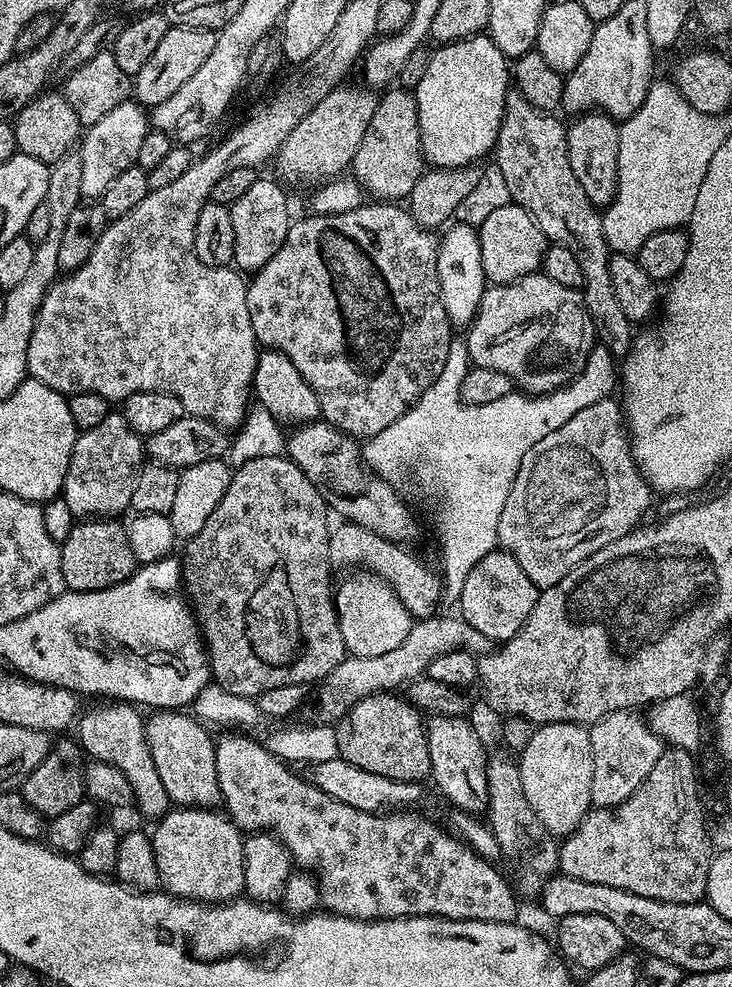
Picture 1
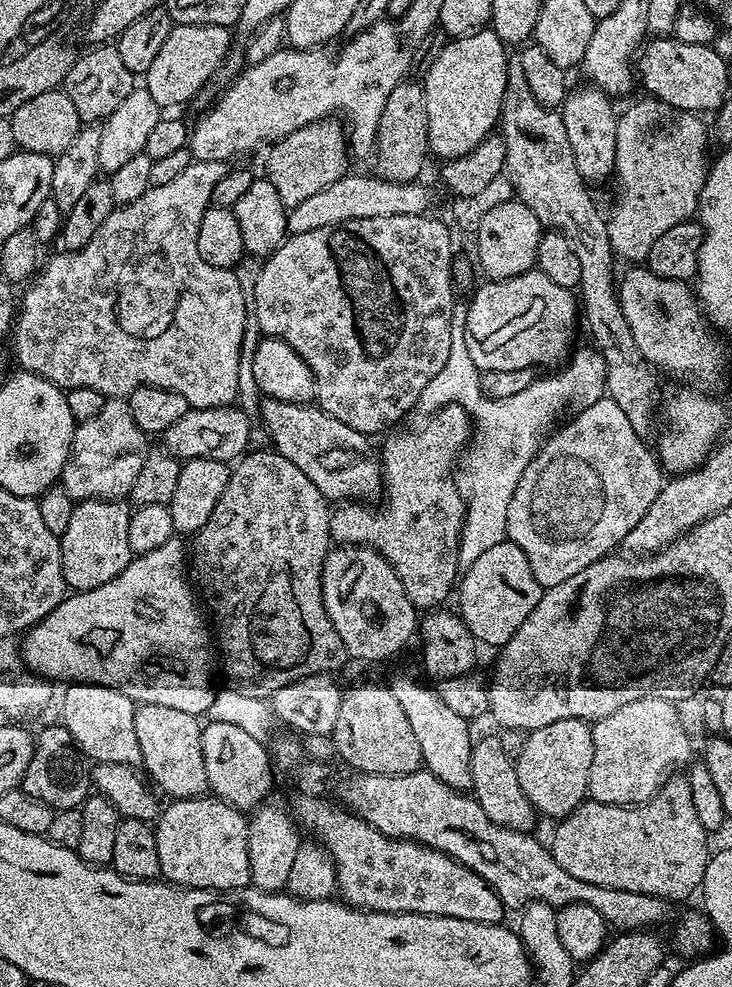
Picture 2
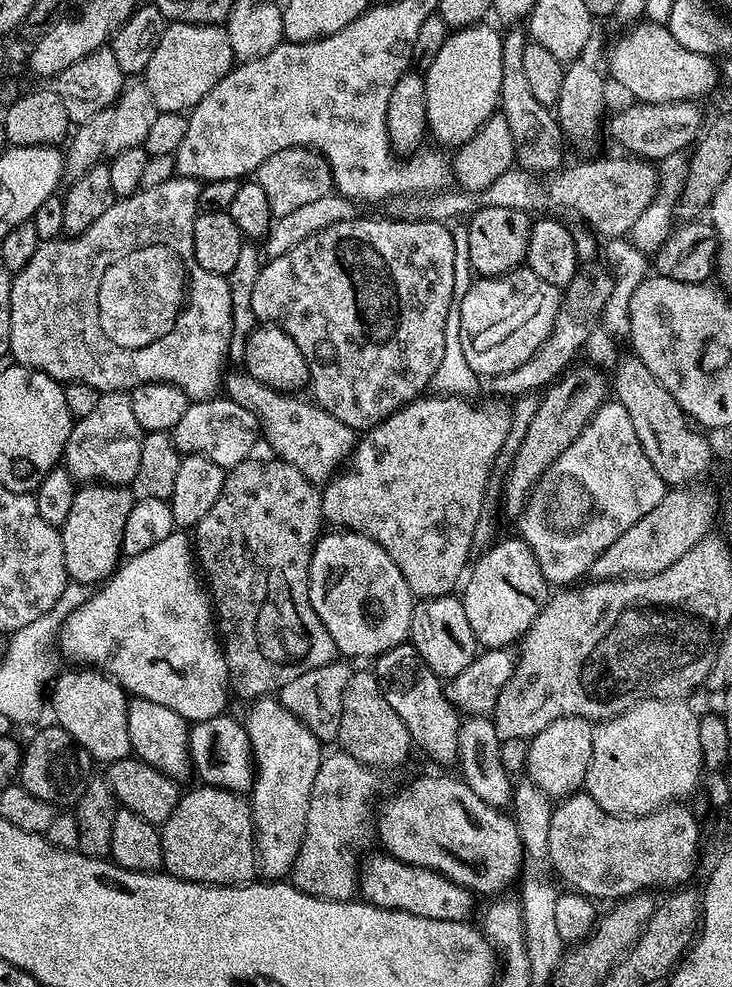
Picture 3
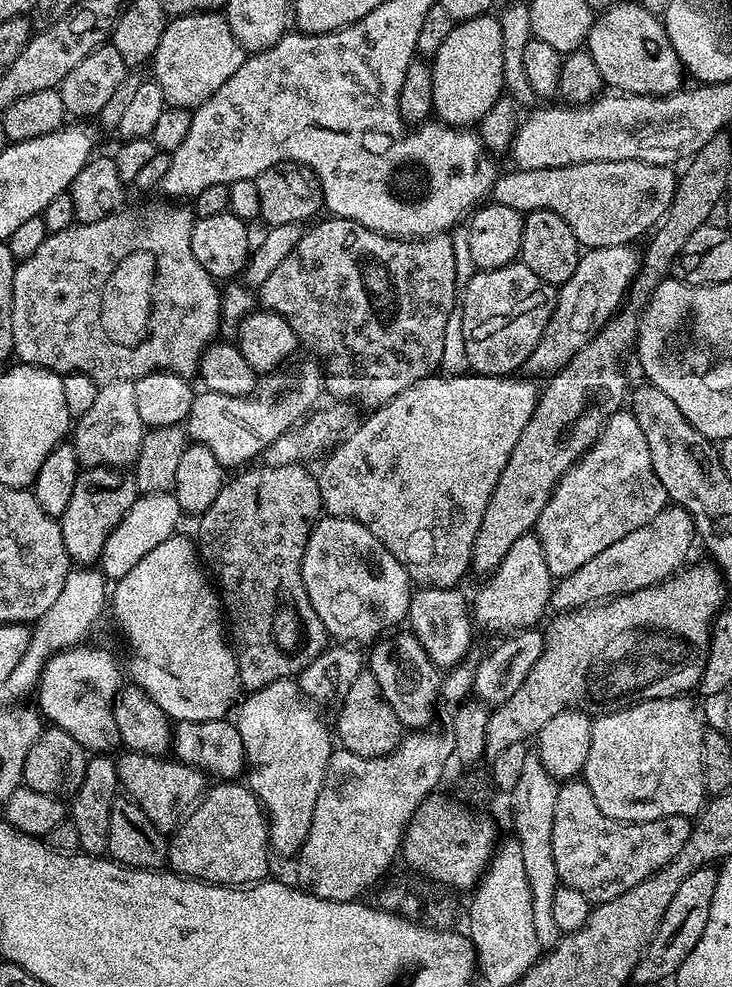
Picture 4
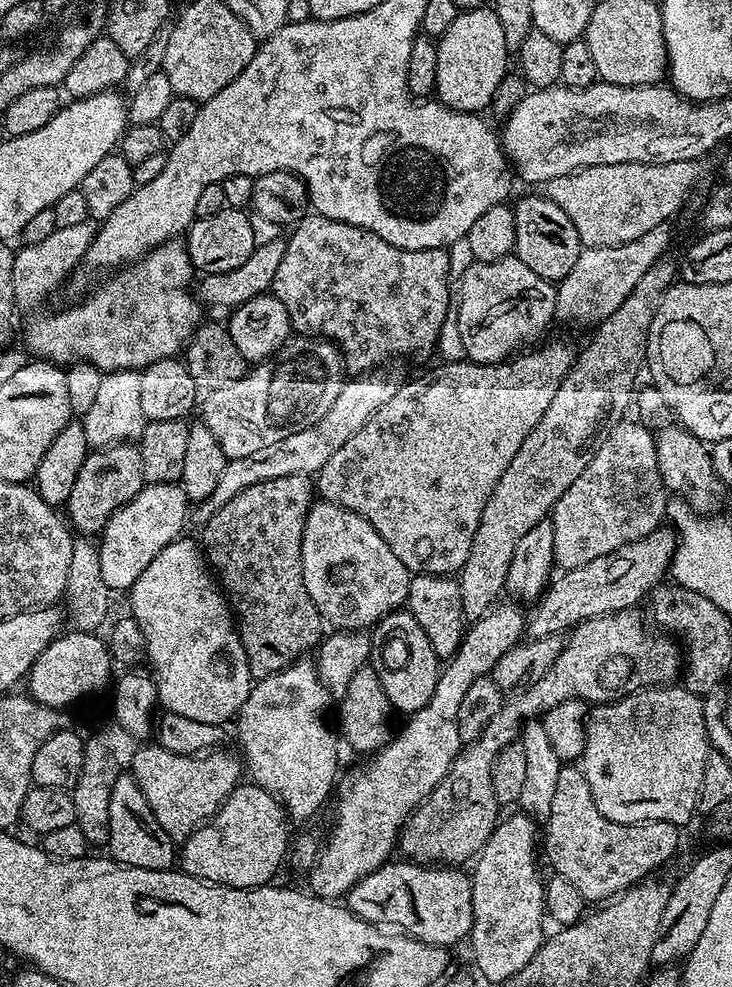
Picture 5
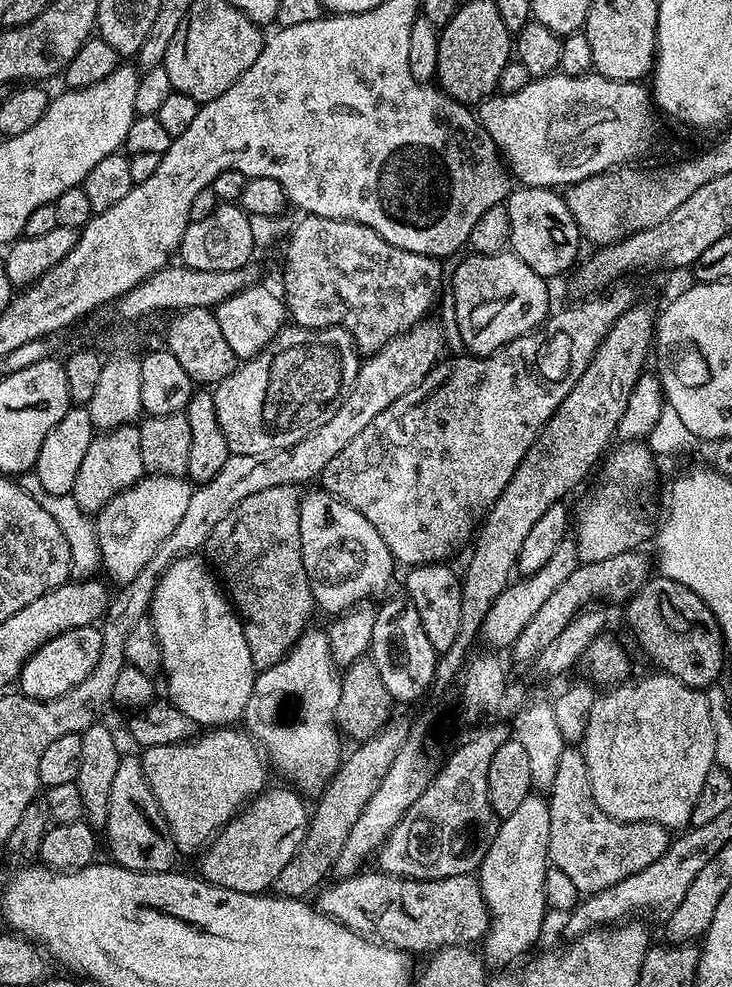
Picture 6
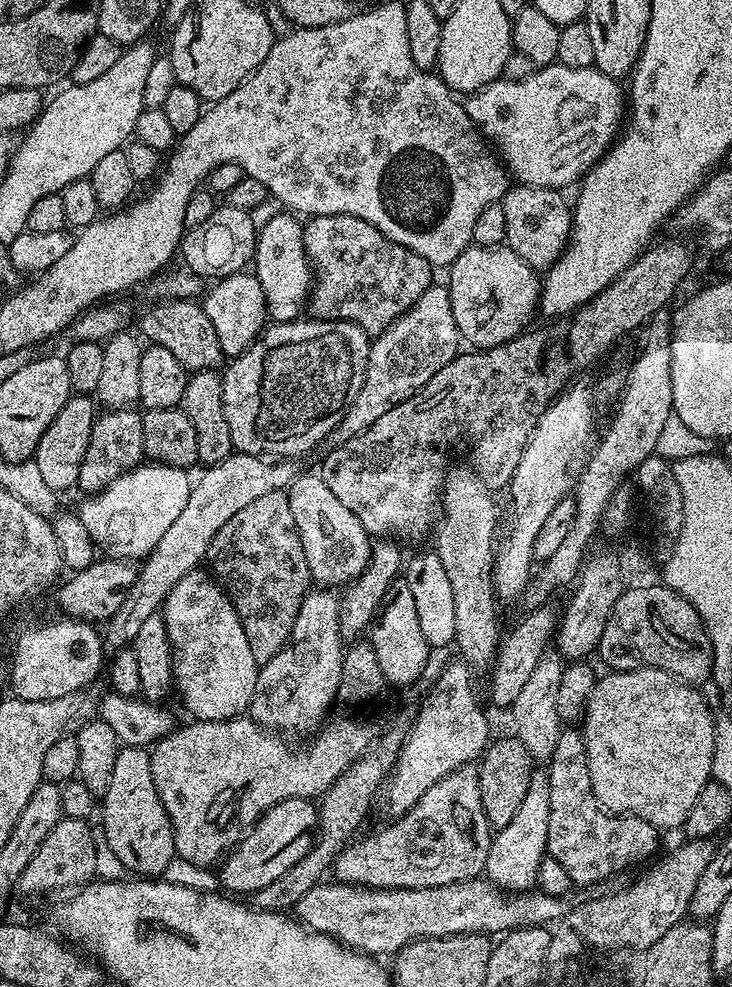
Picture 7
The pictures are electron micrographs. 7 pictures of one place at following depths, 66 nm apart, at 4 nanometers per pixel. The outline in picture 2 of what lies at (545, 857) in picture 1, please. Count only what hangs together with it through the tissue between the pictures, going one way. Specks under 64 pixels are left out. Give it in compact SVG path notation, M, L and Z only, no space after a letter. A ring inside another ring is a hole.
M499 735L484 736L475 741L470 754L470 772L472 774L471 795L486 810L486 818L490 822L498 822L498 826L506 826L510 830L531 833L538 821L538 813L531 802L522 794L522 786L518 786L516 761L506 754L500 744Z

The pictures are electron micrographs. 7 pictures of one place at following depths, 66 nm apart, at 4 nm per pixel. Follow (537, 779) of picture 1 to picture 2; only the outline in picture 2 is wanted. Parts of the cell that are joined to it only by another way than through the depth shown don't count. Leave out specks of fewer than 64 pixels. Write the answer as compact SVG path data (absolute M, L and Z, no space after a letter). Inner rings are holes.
M566 718L527 733L522 750L514 759L518 786L522 786L522 794L526 794L537 813L541 817L569 816L588 796L590 762L594 762L594 742L589 721Z

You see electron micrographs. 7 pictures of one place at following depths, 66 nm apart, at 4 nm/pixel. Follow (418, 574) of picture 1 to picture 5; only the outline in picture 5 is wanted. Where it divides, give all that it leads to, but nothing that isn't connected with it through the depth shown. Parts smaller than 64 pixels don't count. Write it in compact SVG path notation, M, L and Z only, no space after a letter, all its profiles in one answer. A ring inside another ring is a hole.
M552 340L549 344L542 345L541 348L535 348L521 351L503 360L500 364L475 364L474 361L467 358L444 362L439 365L441 368L432 368L425 376L420 376L417 380L410 381L409 384L401 383L396 389L394 398L390 398L386 406L378 409L370 418L370 422L366 422L366 426L362 426L362 430L358 430L358 434L354 434L354 438L350 438L350 442L346 442L342 450L336 451L331 456L330 462L326 462L326 466L322 466L322 470L314 480L319 495L321 492L324 495L321 497L327 503L337 504L366 518L366 522L370 522L370 526L374 526L374 530L382 534L382 542L386 542L386 546L394 550L394 558L398 558L398 562L402 562L402 566L406 566L409 573L426 576L452 576L459 573L467 558L470 557L470 546L473 545L474 534L478 530L487 500L493 494L499 479L506 472L510 460L514 458L514 454L518 453L523 439L530 434L534 426L537 426L542 414L549 409L559 384L566 378L567 372L572 368L578 355L577 346L575 347L568 340Z

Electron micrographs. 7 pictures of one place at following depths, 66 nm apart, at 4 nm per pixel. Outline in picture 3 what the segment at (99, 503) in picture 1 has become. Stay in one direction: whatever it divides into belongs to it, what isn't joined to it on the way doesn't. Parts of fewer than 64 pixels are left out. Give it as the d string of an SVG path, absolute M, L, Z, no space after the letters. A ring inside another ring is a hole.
M101 392L98 403L94 406L94 410L91 414L81 416L73 423L72 429L70 430L70 438L64 447L64 454L62 457L63 467L67 468L70 475L72 475L72 479L79 482L81 485L95 484L97 482L102 484L119 484L121 486L131 485L134 474L138 474L138 457L142 454L142 442L144 441L145 435L144 429L138 426L138 418L134 418L134 406L132 405L132 398L129 393Z

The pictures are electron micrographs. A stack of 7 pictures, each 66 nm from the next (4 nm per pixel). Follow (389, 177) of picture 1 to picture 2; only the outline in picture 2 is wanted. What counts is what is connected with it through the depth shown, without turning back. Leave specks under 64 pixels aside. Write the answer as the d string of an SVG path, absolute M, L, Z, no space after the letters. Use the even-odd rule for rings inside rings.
M405 78L390 90L390 98L386 98L386 106L382 110L382 118L376 131L376 147L374 149L375 171L386 180L394 183L410 183L421 179L420 171L424 168L424 159L429 159L428 119L426 118L426 94L423 83Z

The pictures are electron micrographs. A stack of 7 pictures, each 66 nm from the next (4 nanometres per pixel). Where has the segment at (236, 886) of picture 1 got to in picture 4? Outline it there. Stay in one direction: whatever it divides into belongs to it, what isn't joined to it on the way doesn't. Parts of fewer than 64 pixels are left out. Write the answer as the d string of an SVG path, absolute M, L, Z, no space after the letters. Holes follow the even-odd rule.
M216 782L205 791L204 799L196 805L180 827L171 833L168 842L167 867L177 876L202 880L205 884L247 886L258 884L269 875L268 817L258 797L244 782Z

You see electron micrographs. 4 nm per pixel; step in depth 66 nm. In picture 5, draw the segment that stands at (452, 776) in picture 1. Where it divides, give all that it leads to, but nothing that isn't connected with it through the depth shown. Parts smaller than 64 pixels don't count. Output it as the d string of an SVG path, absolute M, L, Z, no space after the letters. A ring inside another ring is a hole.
M397 610L386 614L371 629L372 658L370 667L378 674L378 682L382 682L382 690L386 690L386 698L397 713L411 714L422 710L426 702L430 702L430 694L434 694L434 686L440 677L441 657L434 654L434 646L430 646L430 638L422 634L422 626L418 626L418 618L407 610Z

